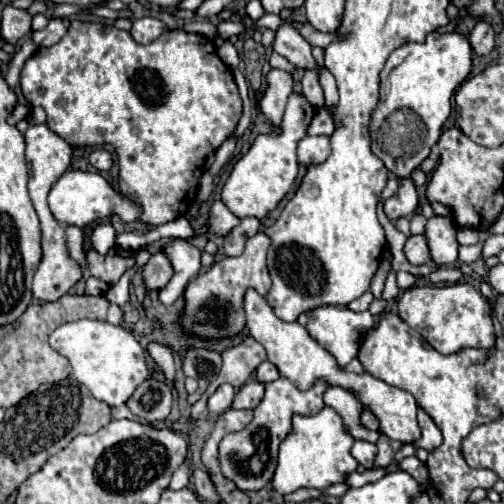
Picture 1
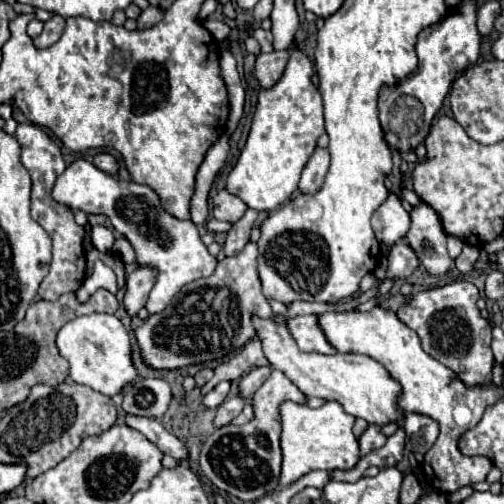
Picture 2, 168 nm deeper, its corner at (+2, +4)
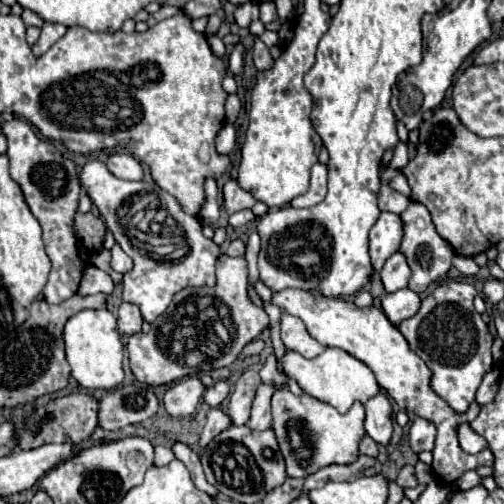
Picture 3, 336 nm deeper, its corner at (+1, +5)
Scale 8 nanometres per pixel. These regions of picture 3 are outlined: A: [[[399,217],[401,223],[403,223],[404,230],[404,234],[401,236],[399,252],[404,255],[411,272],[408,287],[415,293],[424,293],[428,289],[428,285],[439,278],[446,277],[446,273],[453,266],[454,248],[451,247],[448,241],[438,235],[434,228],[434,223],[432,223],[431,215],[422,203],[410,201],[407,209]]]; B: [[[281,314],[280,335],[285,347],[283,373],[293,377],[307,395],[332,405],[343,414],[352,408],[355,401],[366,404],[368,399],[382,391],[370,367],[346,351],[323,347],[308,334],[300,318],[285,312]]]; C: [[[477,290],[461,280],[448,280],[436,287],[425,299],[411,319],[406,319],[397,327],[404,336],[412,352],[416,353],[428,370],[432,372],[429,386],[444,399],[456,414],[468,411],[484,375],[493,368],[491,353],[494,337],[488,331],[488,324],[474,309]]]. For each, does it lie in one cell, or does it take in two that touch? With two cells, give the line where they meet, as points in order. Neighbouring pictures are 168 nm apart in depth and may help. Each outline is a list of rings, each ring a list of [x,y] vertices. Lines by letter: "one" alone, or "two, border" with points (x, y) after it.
A: one
B: two, border (325, 348), (320, 354), (307, 359), (294, 350), (287, 350), (285, 352)
C: one

